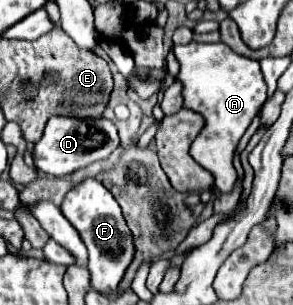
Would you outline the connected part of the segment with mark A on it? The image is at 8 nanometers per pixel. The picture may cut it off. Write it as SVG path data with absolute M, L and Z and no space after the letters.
M189 43L175 45L173 53L179 61L179 73L175 81L183 85L183 107L191 109L205 119L205 127L191 143L189 155L205 167L221 193L229 193L235 183L233 155L237 145L267 101L267 85L259 69L259 61L241 57L225 43Z

